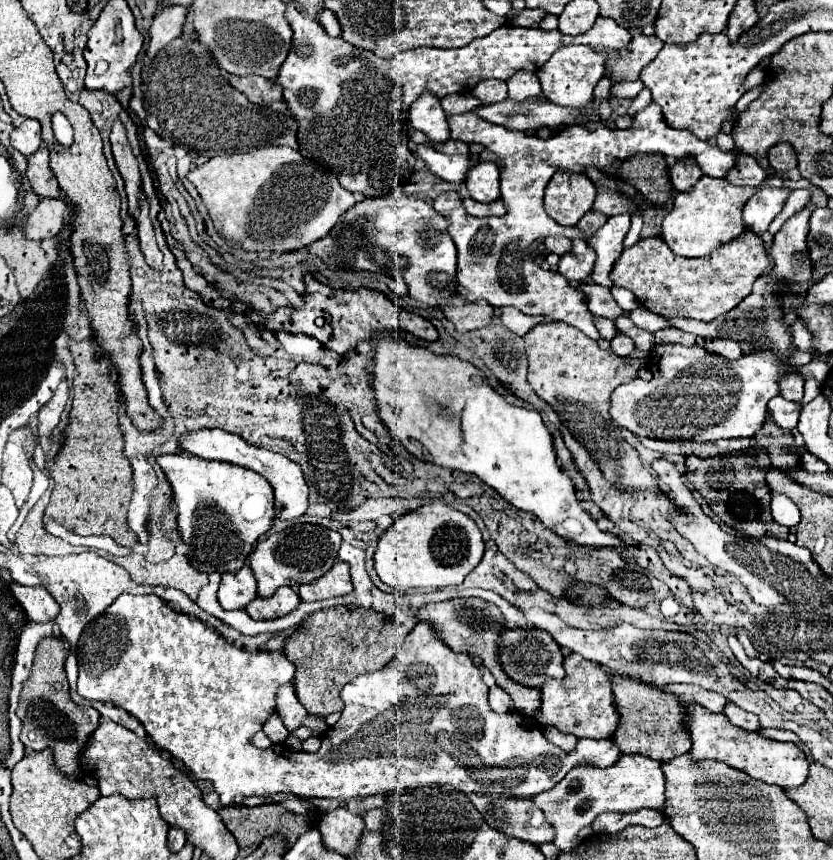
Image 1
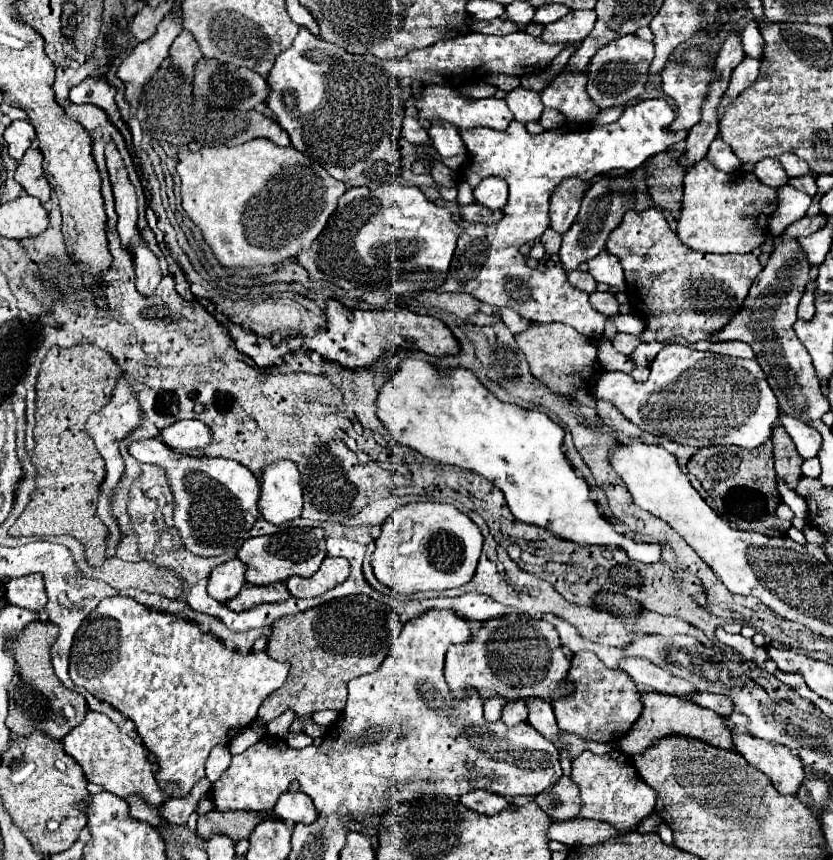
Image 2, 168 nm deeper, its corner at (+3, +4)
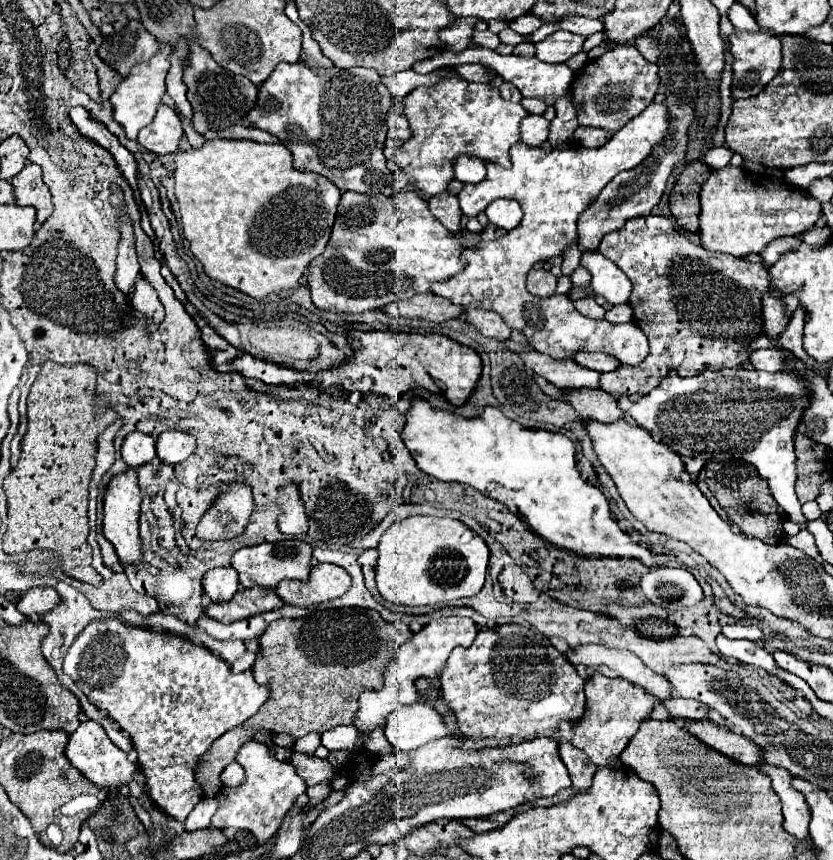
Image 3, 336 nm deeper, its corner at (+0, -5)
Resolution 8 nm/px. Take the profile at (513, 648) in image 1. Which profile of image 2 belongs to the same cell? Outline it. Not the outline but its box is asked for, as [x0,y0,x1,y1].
[445,615,571,701]

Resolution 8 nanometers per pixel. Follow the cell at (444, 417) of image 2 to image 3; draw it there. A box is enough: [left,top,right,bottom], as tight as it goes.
[404,398,668,566]

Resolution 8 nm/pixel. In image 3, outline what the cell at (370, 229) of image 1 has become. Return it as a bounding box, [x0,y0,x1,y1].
[308,192,462,312]

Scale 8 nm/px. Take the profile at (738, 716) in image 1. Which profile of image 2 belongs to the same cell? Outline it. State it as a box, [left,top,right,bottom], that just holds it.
[691,693,735,717]

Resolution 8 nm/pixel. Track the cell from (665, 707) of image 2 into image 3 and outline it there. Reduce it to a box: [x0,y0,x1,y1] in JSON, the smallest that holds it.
[678,720,764,766]

